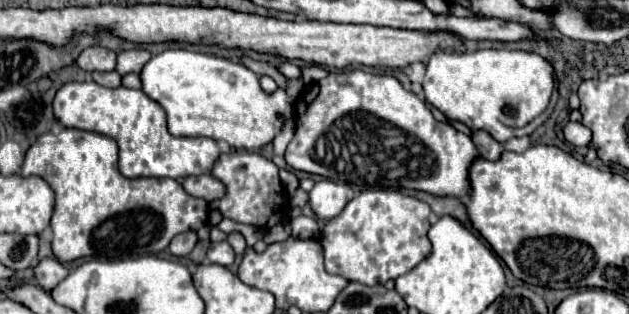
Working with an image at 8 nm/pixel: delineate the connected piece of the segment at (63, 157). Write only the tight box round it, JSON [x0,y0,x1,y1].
[21,129,209,263]

